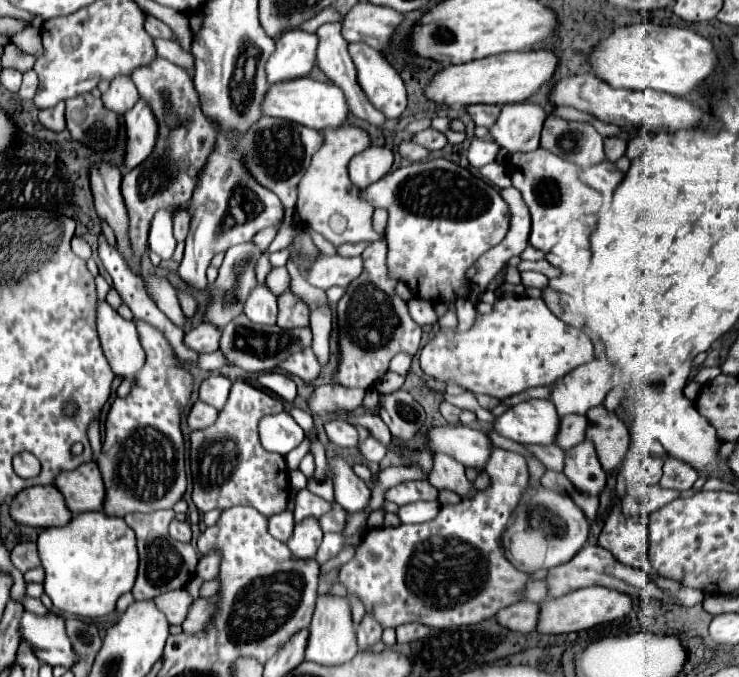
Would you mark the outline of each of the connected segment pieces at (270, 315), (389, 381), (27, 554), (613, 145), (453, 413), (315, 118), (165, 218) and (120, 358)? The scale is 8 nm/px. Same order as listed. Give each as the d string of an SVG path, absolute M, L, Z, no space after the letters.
M257 283L247 301L245 301L245 315L253 323L265 323L273 325L277 319L277 297L269 291L265 283Z
M392 371L387 373L375 383L375 387L379 393L391 393L400 389L406 378Z
M19 543L13 551L11 551L11 563L21 571L29 571L41 565L39 555L37 555L37 545L35 543Z
M621 137L605 139L605 153L607 153L609 161L615 163L617 159L621 159L625 155L625 151L627 151L627 141L625 139L621 139Z
M443 401L441 403L441 415L447 419L449 425L457 425L459 423L459 415L461 415L461 409L457 409L455 405Z
M311 77L291 79L291 81L269 87L265 101L263 101L263 113L269 117L281 117L281 119L295 121L295 123L301 123L301 125L317 129L317 131L327 129L327 127L337 129L341 125L347 125L349 117L353 115L341 87L337 87L333 83L321 83Z
M173 207L159 209L151 221L151 231L149 231L149 247L155 251L163 261L169 261L175 251L175 237L173 237L173 227L171 227L171 217L173 217Z
M97 301L97 333L115 375L131 377L145 363L133 321L123 319L107 301Z

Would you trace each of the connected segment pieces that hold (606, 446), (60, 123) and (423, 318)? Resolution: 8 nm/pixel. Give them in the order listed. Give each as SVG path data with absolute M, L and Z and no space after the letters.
M601 405L593 407L587 413L587 419L589 425L585 431L585 439L595 445L601 467L605 471L617 469L629 451L627 427L615 417L615 413L605 411Z
M57 103L55 107L41 109L39 121L51 131L63 131L65 129L65 103Z
M411 299L409 301L409 313L411 317L419 323L419 325L431 325L431 323L437 323L437 313L435 309L425 309L425 301L421 299Z

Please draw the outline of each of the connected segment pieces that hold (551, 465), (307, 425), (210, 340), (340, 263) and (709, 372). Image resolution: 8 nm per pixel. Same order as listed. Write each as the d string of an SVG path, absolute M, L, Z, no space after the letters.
M553 443L551 445L527 445L527 449L545 465L545 469L551 469L557 473L563 471L565 453L561 453L557 445L553 445Z
M293 408L289 411L289 415L303 427L303 431L311 431L313 429L313 417L301 409Z
M201 323L195 329L189 329L185 333L185 343L199 351L199 353L211 353L219 349L219 341L221 341L221 329L211 325L211 323Z
M319 255L315 263L309 269L307 281L313 287L329 289L333 285L347 287L357 275L363 271L363 259L361 257L341 257L341 255Z
M718 366L716 367L703 367L696 377L694 378L694 381L700 384L701 386L708 383L712 379L714 379L716 376L718 376L721 373L721 370Z

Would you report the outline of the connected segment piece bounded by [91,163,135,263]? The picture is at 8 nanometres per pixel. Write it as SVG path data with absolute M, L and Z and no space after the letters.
M107 163L91 167L91 189L99 217L105 219L105 223L115 231L117 251L127 263L131 263L135 255L127 237L129 213L121 195L121 171Z

